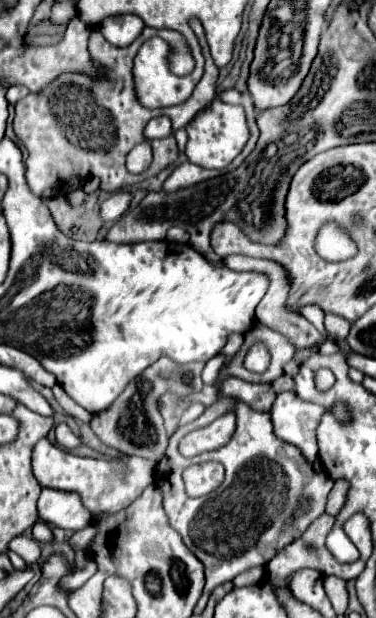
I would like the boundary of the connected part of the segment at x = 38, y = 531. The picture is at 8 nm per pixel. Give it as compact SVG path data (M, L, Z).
M37 522L31 528L31 532L33 532L33 538L39 540L39 542L51 542L53 540L53 532L49 530L49 526L45 522Z

